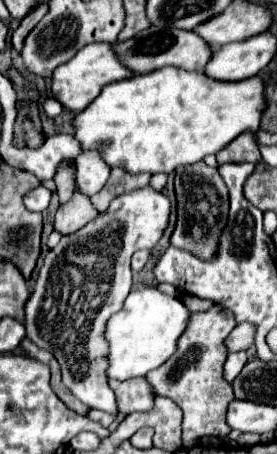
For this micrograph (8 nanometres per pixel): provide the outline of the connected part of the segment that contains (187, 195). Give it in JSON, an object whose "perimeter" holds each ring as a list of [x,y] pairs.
{"perimeter":[[[196,162],[192,166],[180,166],[176,170],[174,188],[178,202],[178,220],[176,230],[170,236],[170,244],[198,256],[200,260],[212,260],[218,254],[220,234],[228,220],[228,188],[224,186],[224,180],[216,168],[210,168],[204,162]]]}

